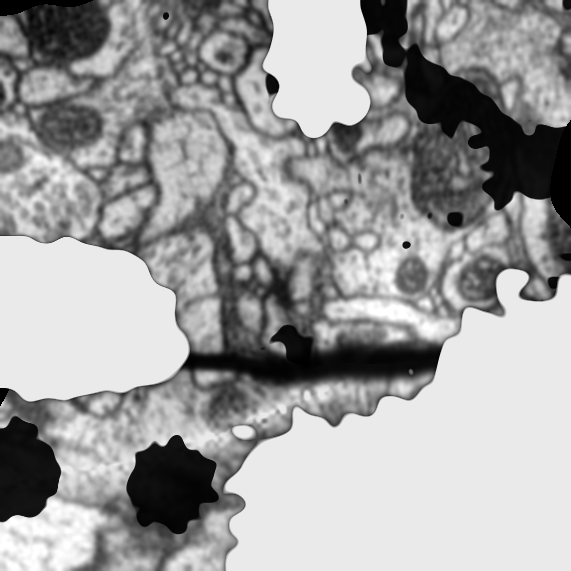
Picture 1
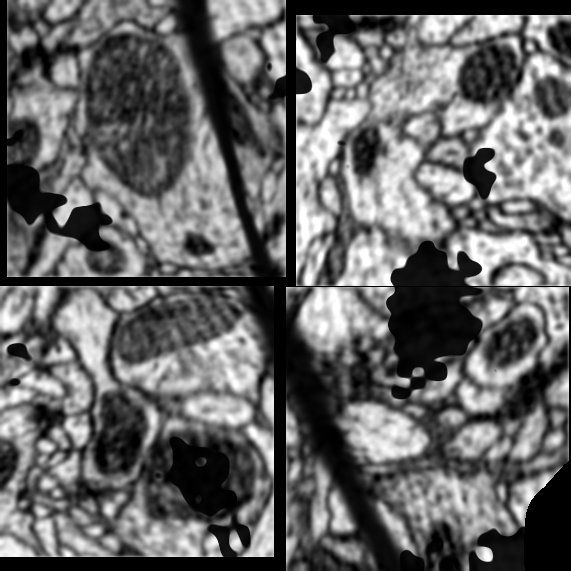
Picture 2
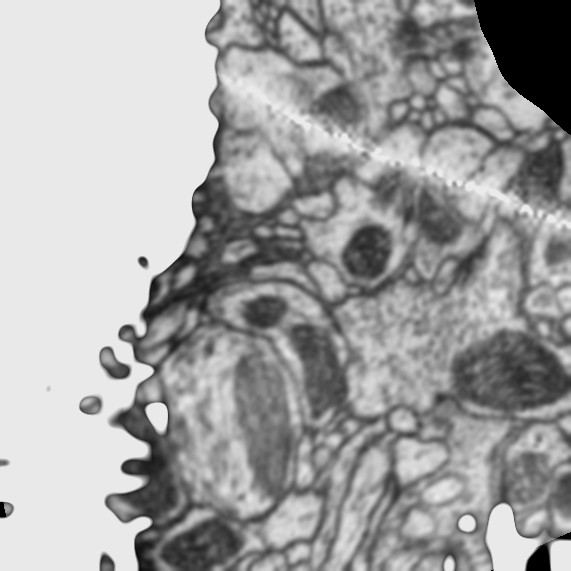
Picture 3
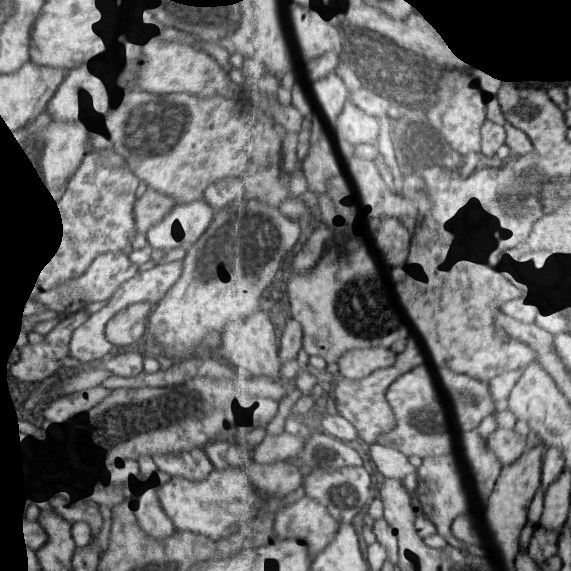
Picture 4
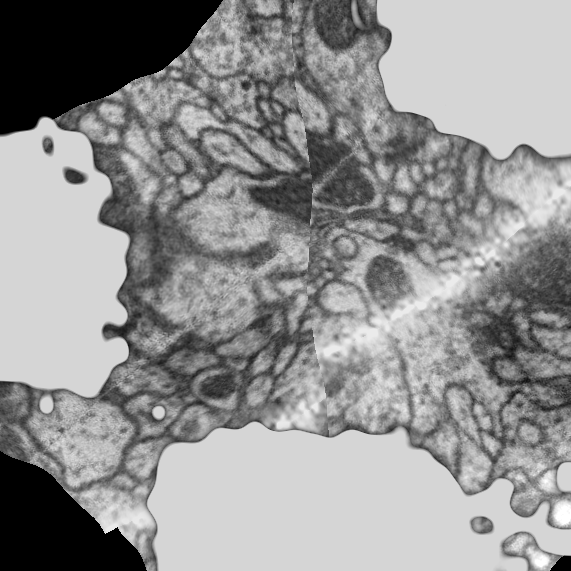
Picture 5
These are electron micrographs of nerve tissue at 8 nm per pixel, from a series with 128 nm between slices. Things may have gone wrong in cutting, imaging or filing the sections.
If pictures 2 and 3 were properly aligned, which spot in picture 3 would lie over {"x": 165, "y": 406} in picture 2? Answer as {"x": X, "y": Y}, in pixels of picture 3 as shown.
{"x": 210, "y": 496}

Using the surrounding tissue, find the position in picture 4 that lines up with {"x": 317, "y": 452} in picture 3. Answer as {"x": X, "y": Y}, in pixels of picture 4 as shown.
{"x": 508, "y": 407}

